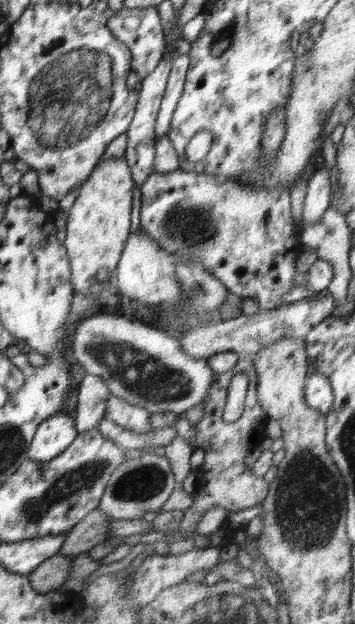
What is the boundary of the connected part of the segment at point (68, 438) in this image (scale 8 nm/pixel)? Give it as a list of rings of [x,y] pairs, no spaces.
[[[62,413],[50,416],[42,425],[38,425],[29,447],[29,460],[50,461],[69,448],[77,436],[75,421],[70,416]]]

